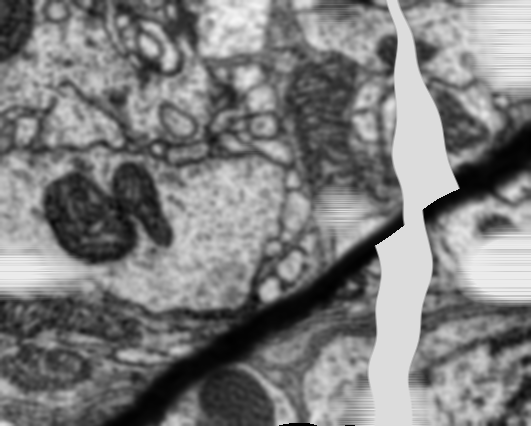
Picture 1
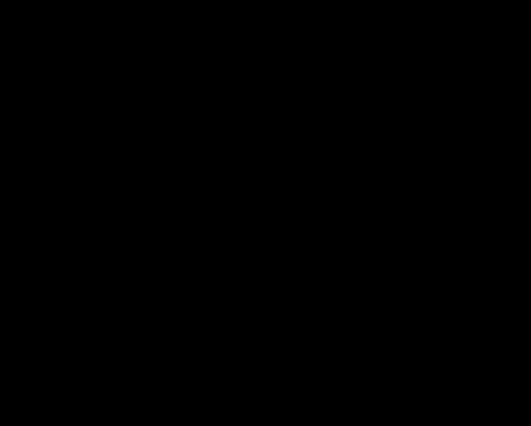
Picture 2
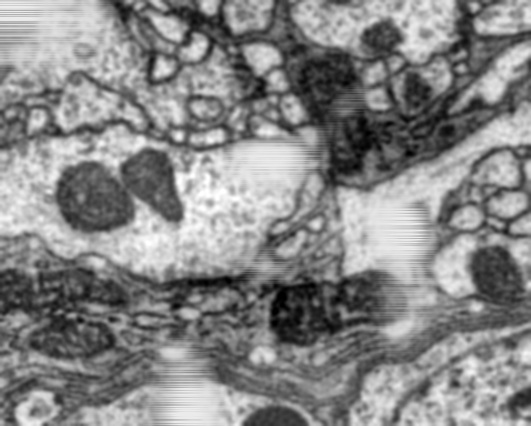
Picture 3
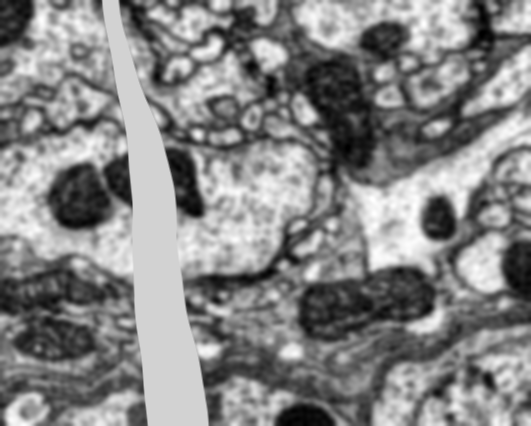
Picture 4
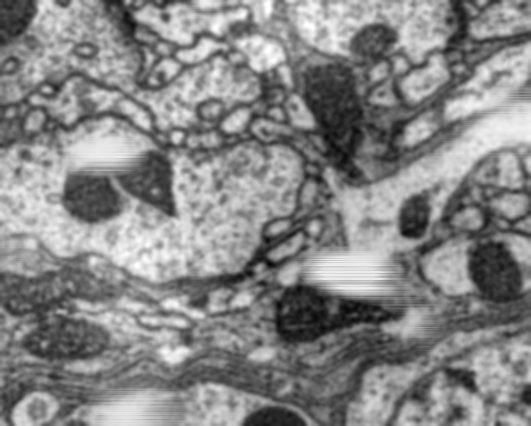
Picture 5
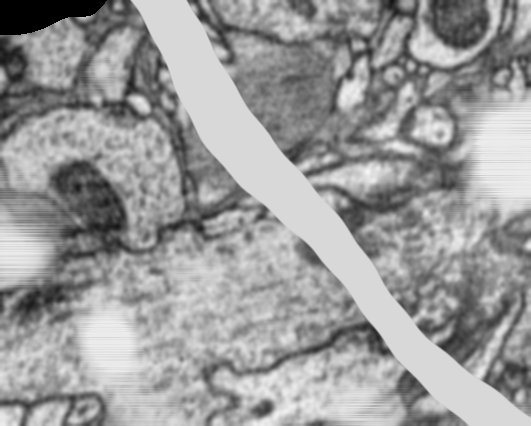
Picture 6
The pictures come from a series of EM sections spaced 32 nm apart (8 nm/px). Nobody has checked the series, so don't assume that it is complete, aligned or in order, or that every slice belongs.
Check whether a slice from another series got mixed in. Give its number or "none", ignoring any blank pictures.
6

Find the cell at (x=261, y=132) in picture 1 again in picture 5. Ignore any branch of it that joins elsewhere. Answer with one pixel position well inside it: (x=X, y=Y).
(x=301, y=116)

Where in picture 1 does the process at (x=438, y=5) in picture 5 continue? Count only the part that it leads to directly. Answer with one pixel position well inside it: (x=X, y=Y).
(x=448, y=42)

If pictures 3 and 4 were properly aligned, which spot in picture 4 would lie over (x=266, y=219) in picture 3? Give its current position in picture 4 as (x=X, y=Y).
(x=285, y=217)

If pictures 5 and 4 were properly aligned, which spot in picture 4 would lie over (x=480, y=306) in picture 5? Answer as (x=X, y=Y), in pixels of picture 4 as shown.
(x=509, y=303)

